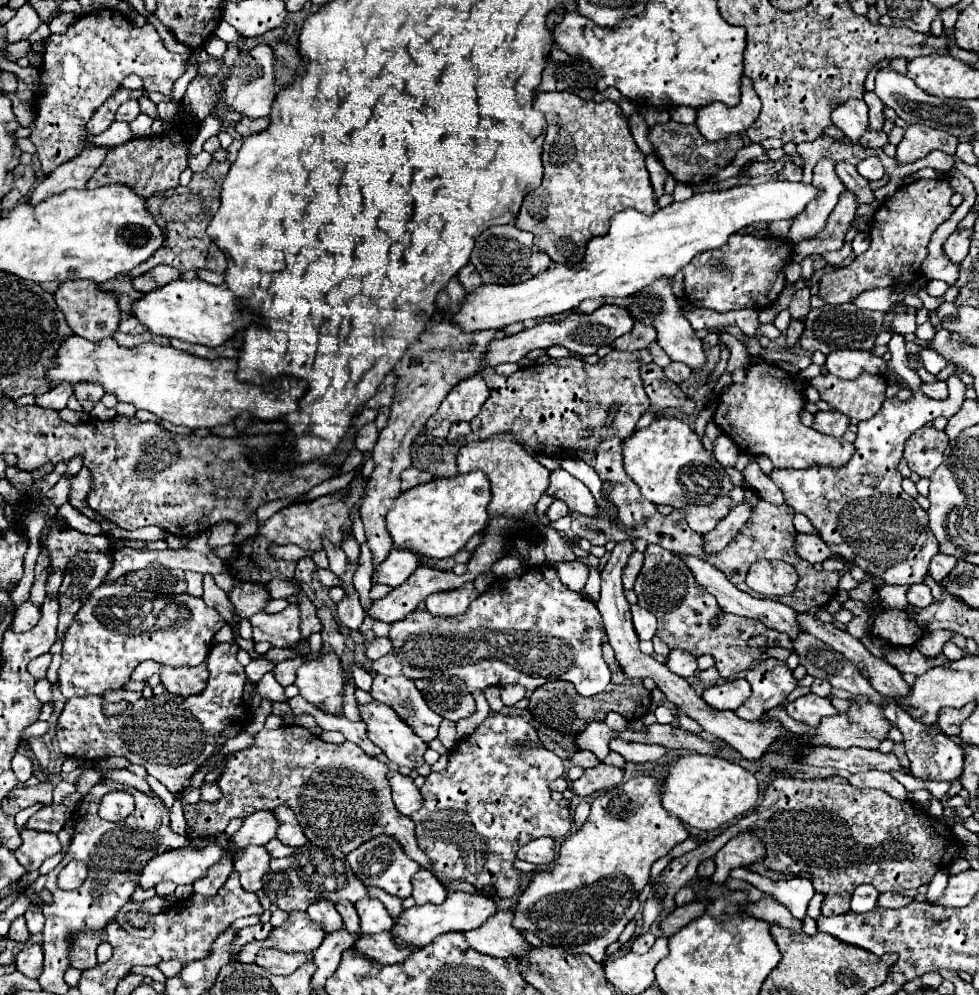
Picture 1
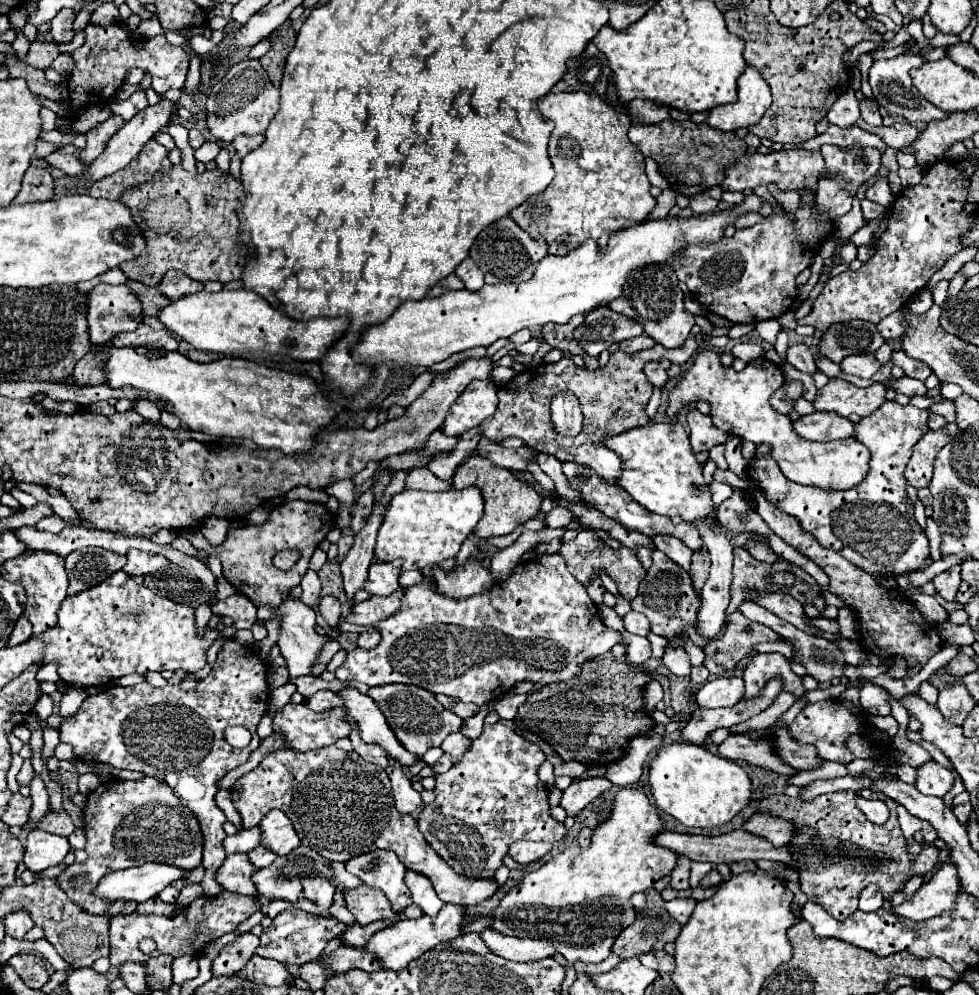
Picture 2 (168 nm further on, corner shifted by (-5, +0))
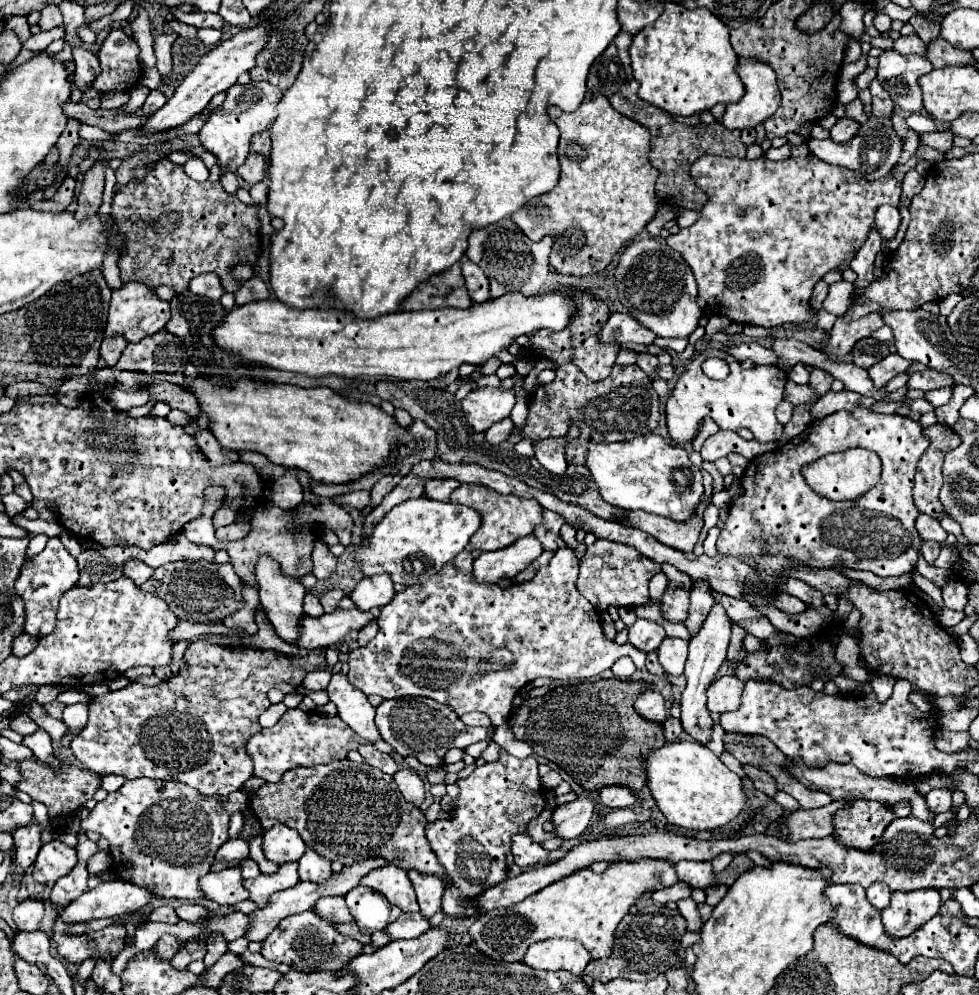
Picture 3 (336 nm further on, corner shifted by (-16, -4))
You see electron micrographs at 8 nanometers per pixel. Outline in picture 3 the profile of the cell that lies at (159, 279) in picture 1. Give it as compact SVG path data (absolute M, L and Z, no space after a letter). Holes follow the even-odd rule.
M202 274L202 276L192 278L190 290L196 292L198 296L208 298L208 300L214 300L214 298L220 300L222 294L224 294L224 288L220 284L220 278L218 276L212 276L212 274Z

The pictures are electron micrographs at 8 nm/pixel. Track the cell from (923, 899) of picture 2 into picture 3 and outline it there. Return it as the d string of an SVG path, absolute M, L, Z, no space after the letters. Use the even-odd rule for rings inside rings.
M936 890L892 892L888 908L880 912L888 936L904 938L934 918L940 910L940 894Z

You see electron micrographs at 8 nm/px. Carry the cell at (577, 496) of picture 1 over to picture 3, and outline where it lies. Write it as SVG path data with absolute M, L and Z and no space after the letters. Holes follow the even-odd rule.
M546 438L546 440L534 442L534 456L548 472L562 474L568 468L564 460L564 440L566 438Z

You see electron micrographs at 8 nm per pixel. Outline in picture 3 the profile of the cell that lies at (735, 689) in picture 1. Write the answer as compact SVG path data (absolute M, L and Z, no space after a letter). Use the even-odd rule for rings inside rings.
M720 676L708 688L708 710L712 714L724 714L736 710L740 706L740 694L744 690L744 682L736 676Z

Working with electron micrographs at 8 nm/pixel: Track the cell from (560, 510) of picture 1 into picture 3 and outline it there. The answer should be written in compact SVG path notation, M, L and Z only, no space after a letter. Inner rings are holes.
M564 524L562 526L562 530L560 530L560 536L562 536L562 540L566 542L566 548L576 548L578 546L578 542L576 542L576 530L572 528L572 526L568 526L568 524Z

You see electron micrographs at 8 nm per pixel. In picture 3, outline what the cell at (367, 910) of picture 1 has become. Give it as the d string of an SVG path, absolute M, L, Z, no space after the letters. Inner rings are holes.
M356 886L346 894L346 904L362 934L374 934L392 924L402 912L392 906L382 894L366 886Z

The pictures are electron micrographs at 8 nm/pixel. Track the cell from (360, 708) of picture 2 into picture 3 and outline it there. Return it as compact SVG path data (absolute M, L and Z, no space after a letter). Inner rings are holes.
M338 672L332 674L332 680L326 688L328 698L336 704L338 716L362 738L376 742L380 740L380 732L374 724L374 706L368 702L368 696L354 688L348 678Z

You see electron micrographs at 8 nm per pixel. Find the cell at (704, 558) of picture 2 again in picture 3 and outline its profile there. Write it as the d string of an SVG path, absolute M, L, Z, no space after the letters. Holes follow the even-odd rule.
M696 582L690 594L688 618L684 622L690 636L696 636L696 632L700 630L700 624L704 624L712 606L714 606L714 598L710 596L710 586L706 582Z

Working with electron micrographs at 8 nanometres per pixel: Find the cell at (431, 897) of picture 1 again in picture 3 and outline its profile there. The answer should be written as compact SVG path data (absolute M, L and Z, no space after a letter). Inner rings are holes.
M408 870L408 878L416 890L418 896L418 906L420 914L430 918L434 916L440 908L442 902L442 892L444 892L444 882L436 874L422 874L416 870Z

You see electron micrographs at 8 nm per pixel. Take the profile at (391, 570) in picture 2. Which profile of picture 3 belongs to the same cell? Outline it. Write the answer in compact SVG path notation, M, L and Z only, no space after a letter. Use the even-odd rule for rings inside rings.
M378 574L372 578L362 578L358 586L352 590L350 600L358 610L372 610L372 608L382 608L394 598L394 582L386 574Z

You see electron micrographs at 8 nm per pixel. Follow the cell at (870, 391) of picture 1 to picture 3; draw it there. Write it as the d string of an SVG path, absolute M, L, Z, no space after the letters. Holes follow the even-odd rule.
M842 390L842 392L828 392L824 394L818 402L812 404L812 418L818 420L818 418L824 418L824 416L830 416L838 410L856 410L856 402L858 402L860 394L856 392L850 392L850 390Z

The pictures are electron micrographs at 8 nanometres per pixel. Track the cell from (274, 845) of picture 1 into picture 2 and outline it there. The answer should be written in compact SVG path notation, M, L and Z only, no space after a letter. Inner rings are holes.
M257 846L255 850L249 852L249 860L253 862L255 868L265 868L265 866L269 866L275 858L277 858L275 852L269 852L267 848L261 848L261 846Z

